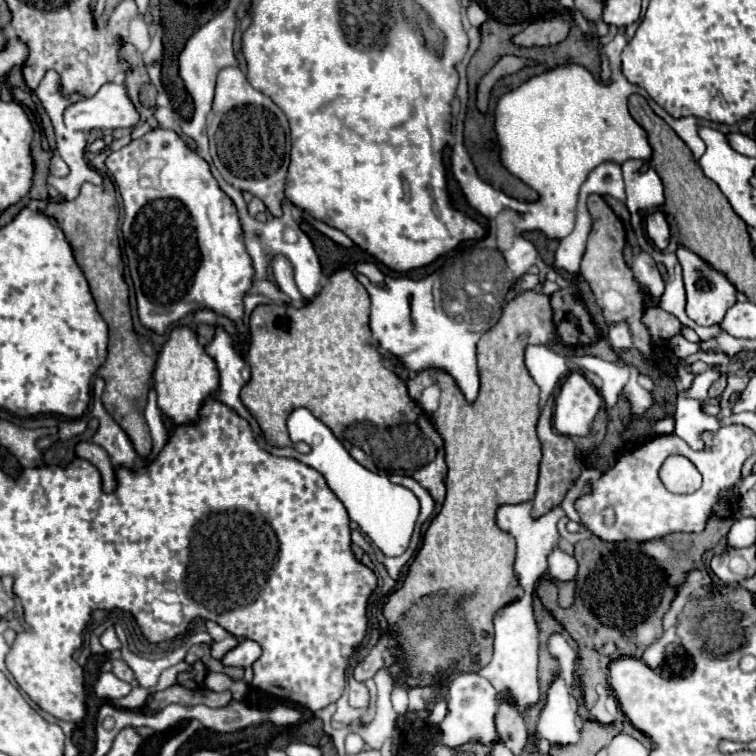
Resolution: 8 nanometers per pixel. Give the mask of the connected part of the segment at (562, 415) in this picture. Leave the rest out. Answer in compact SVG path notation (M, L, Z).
M572 373L556 397L554 427L568 437L584 437L604 401L598 389L588 383L580 373Z

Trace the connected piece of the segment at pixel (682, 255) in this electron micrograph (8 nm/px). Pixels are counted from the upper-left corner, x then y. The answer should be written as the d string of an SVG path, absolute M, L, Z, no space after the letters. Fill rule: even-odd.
M680 247L676 255L684 269L684 285L686 285L686 295L688 295L688 303L686 303L688 317L696 321L698 325L720 325L726 311L736 303L734 285L722 273L718 273L708 263L704 263L700 257L696 257L692 251Z

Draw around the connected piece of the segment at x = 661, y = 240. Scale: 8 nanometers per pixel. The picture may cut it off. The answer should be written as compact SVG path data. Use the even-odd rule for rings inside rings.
M662 211L653 212L646 217L645 229L648 237L654 241L654 245L658 249L666 249L668 247L670 231L668 231L668 223L666 223Z

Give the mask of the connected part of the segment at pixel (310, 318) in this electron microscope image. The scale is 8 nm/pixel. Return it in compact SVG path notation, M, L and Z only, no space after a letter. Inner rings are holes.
M348 269L334 273L328 279L326 287L302 309L294 309L290 305L256 307L250 317L250 349L248 349L248 365L252 371L252 379L240 393L242 403L256 417L258 425L262 421L262 431L264 431L266 441L276 447L287 447L293 444L288 435L286 419L298 407L310 409L320 421L324 421L334 431L334 435L338 439L344 439L342 437L344 429L356 421L370 421L384 429L402 425L404 421L408 421L408 423L420 421L422 425L418 425L418 427L430 441L434 441L434 445L438 447L438 455L430 465L416 469L408 475L412 479L416 479L424 489L428 489L428 493L432 493L432 497L436 501L436 511L438 511L442 507L442 501L446 495L446 483L444 483L446 465L444 465L442 439L434 431L434 427L430 427L424 413L410 399L406 383L384 365L384 359L378 351L378 341L372 337L372 331L368 327L368 315L370 315L368 291Z

